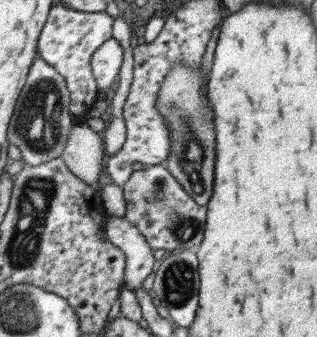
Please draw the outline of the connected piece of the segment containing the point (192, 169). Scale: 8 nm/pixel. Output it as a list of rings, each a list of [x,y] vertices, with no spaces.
[[[175,62],[160,85],[155,109],[165,120],[171,138],[171,152],[163,162],[164,168],[180,183],[184,192],[200,206],[205,206],[212,194],[214,162],[214,126],[212,110],[205,92],[201,93],[199,66]]]

